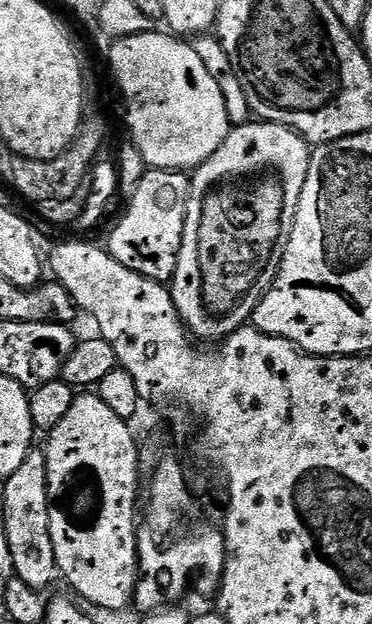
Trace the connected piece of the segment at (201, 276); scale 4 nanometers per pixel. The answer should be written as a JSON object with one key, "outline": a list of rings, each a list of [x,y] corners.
{"outline":[[[248,122],[232,127],[231,132],[225,138],[225,142],[221,142],[219,149],[204,164],[194,169],[193,175],[190,177],[191,194],[187,197],[187,217],[183,227],[183,241],[181,242],[179,259],[175,261],[175,274],[169,281],[169,287],[180,320],[188,329],[195,328],[196,334],[201,339],[222,342],[228,336],[232,336],[237,329],[244,327],[254,317],[255,308],[263,301],[264,294],[271,289],[271,284],[275,280],[283,261],[287,239],[297,214],[301,190],[305,186],[305,178],[309,174],[312,151],[312,145],[308,144],[298,132],[294,132],[291,128],[266,122]]]}

